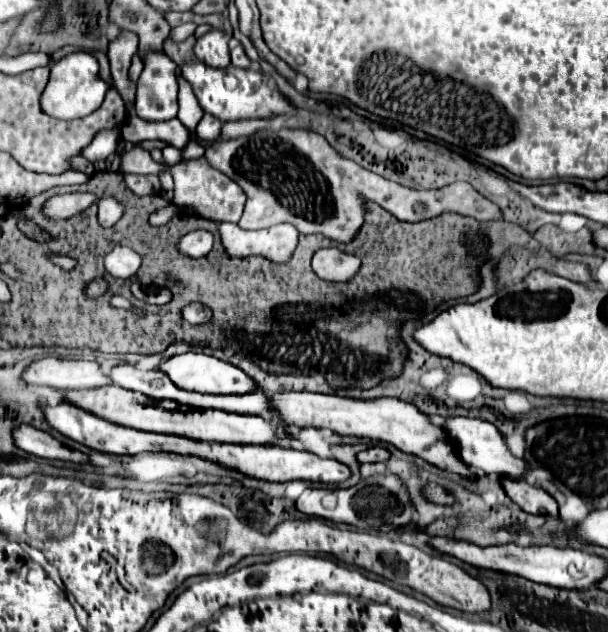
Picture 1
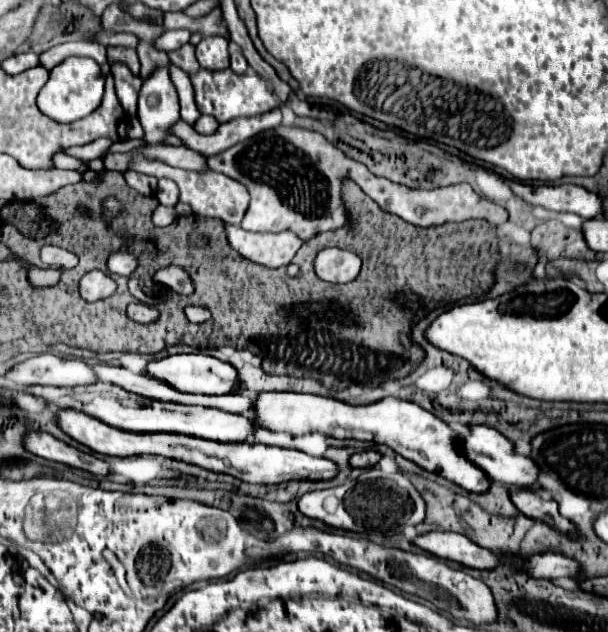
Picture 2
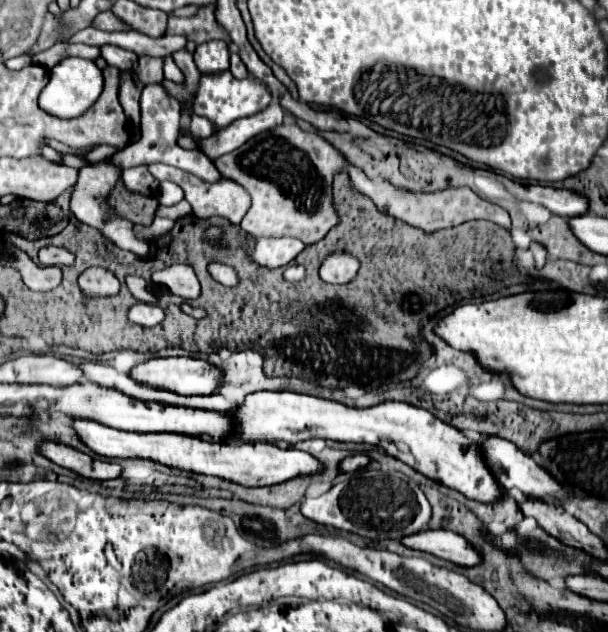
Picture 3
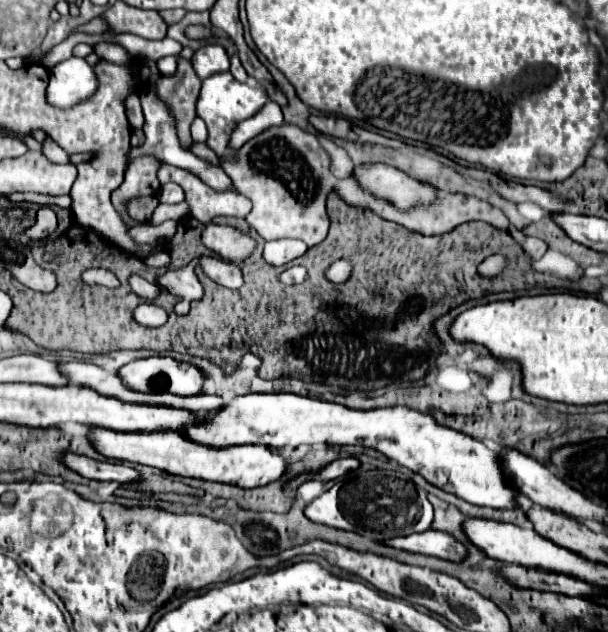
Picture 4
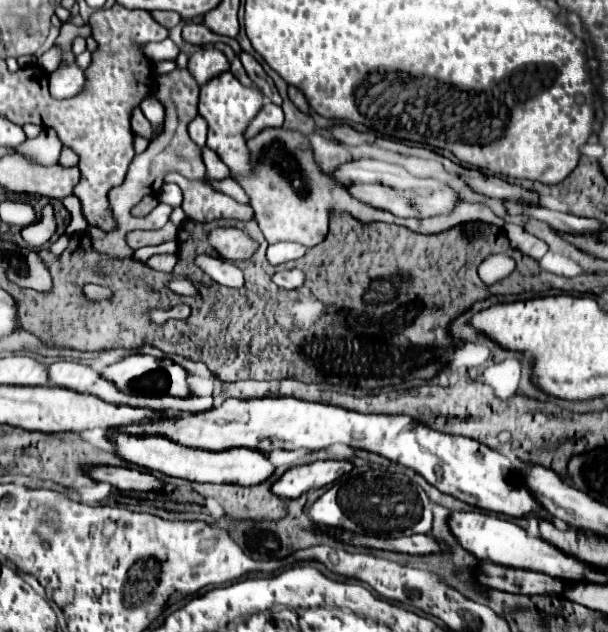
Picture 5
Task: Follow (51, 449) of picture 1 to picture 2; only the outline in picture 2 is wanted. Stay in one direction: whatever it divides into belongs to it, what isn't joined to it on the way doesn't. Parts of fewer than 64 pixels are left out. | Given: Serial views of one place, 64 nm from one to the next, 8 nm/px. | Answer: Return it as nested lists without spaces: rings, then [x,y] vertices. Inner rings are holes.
[[[30,432],[26,436],[26,450],[30,450],[32,454],[52,460],[52,462],[60,462],[84,472],[90,472],[94,476],[108,476],[110,474],[110,466],[86,452],[80,452],[60,440],[56,440],[54,436],[46,434],[46,432]]]

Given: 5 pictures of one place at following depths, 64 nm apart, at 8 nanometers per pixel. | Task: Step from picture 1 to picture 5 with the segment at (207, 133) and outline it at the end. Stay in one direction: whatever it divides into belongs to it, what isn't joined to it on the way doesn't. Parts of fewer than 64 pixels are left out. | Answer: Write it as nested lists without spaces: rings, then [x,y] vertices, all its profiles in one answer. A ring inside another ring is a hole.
[[[200,114],[190,120],[188,132],[190,132],[190,138],[192,138],[200,148],[204,148],[204,144],[206,144],[206,122],[204,122],[204,118],[202,118]]]

